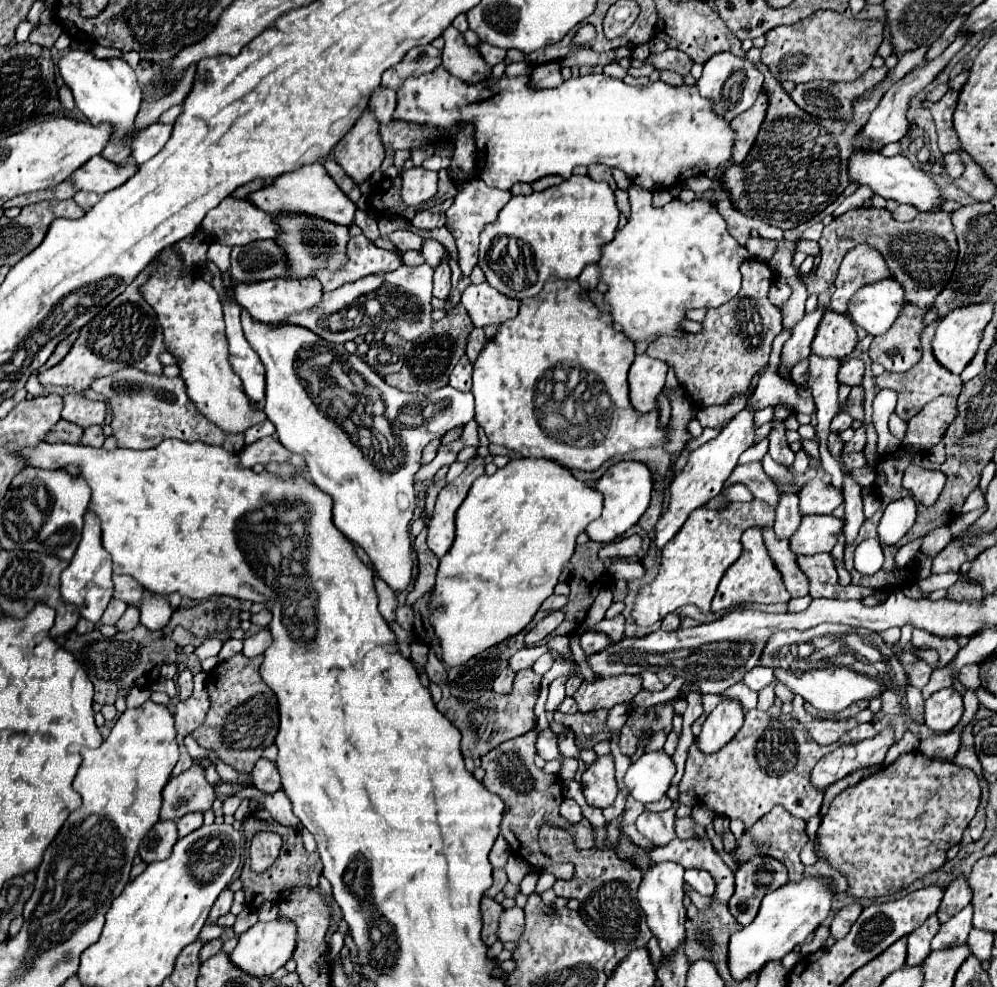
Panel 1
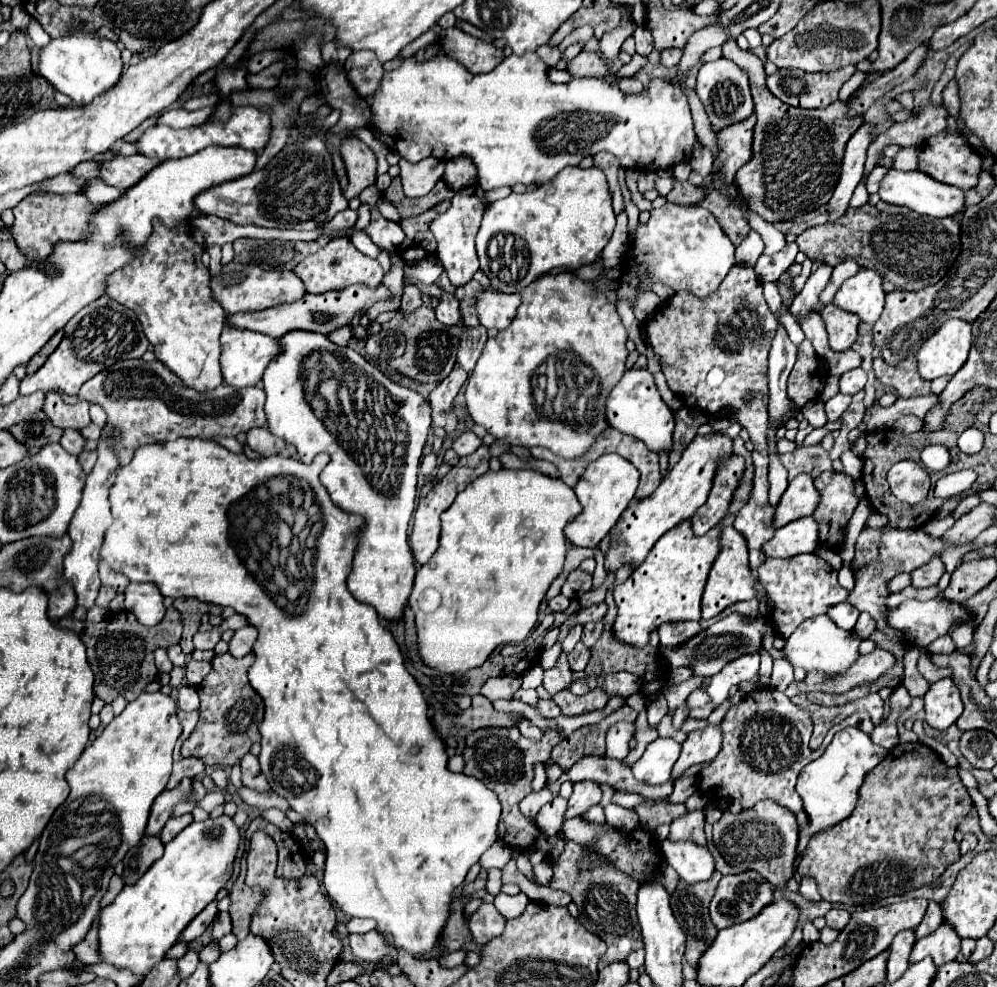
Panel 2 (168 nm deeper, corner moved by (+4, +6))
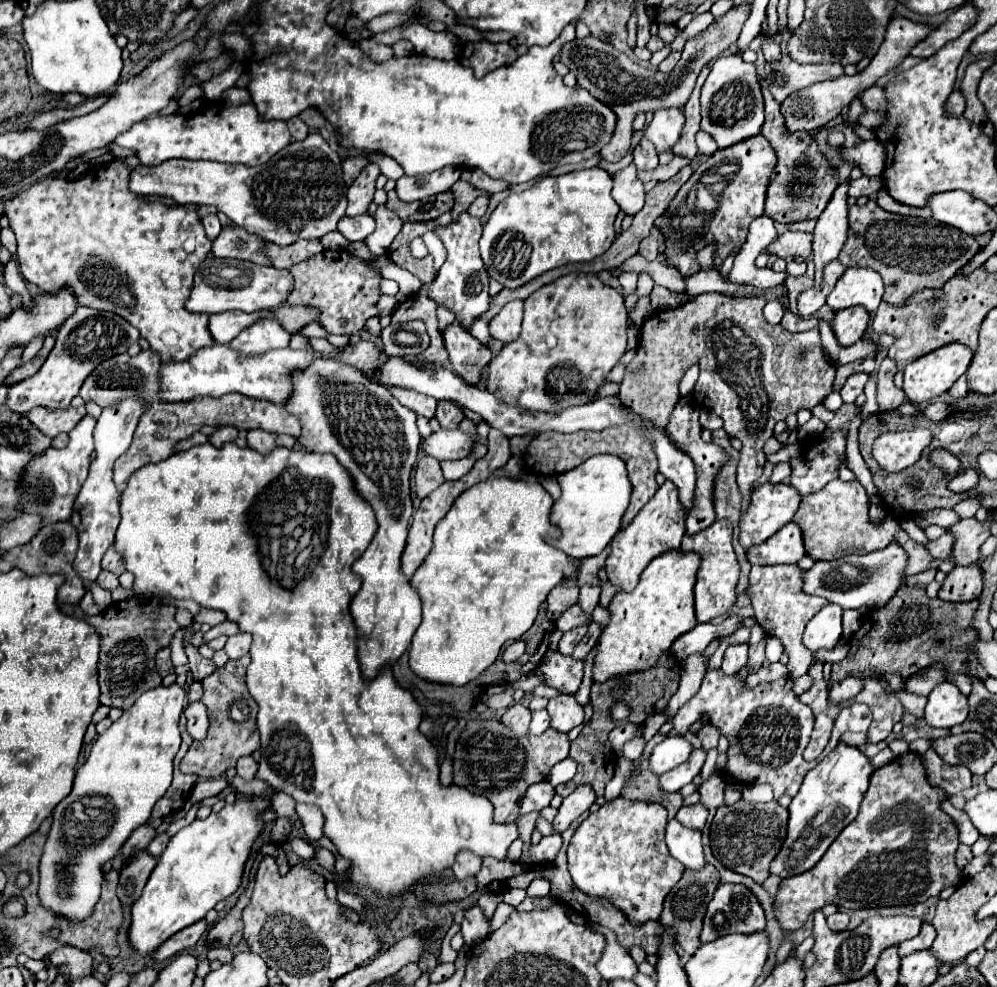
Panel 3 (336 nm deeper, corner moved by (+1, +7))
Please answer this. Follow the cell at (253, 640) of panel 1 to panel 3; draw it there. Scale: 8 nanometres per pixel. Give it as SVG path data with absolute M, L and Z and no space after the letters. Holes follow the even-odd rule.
M240 632L240 634L232 636L232 638L228 638L224 650L226 650L228 658L240 658L240 656L248 654L248 650L250 650L250 642L252 642L252 636Z

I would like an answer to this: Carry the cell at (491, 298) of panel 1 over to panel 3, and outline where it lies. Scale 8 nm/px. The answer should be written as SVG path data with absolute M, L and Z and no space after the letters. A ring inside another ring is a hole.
M508 302L506 308L500 310L500 314L490 322L490 332L494 338L500 342L508 344L520 336L520 324L522 324L522 314L524 314L524 302Z

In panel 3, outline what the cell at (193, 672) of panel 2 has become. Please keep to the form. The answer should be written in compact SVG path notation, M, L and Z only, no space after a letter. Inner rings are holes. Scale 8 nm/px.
M184 644L184 652L186 652L188 660L190 660L190 672L192 672L194 680L202 680L202 678L206 678L206 676L216 668L212 660L200 656L198 648L194 648L194 646L190 646L190 644Z

